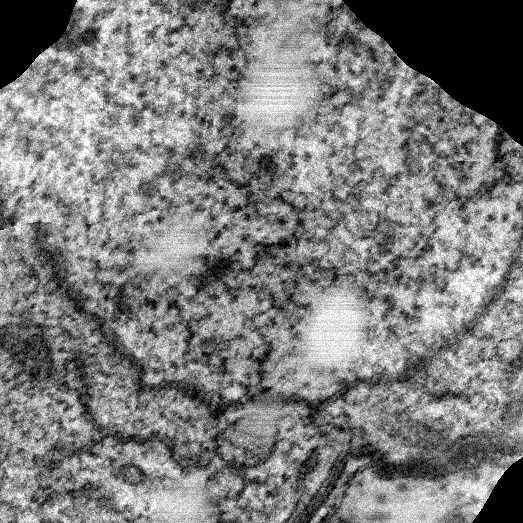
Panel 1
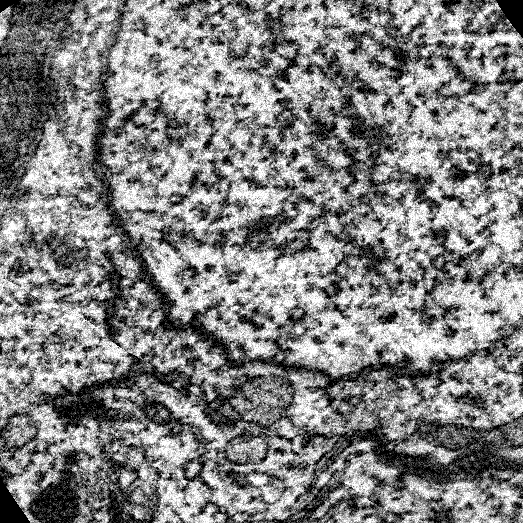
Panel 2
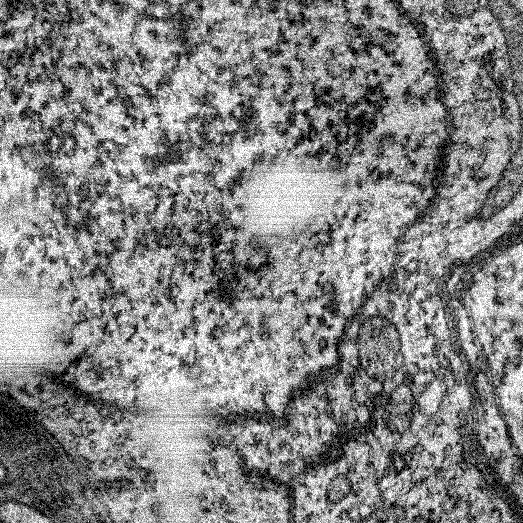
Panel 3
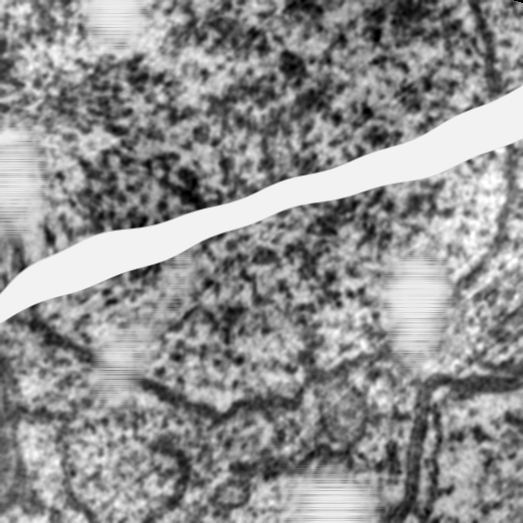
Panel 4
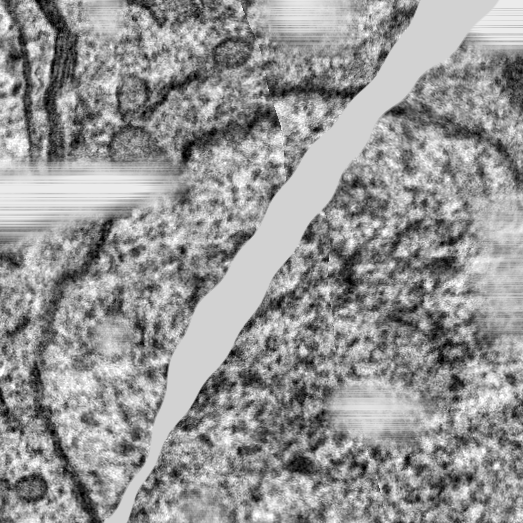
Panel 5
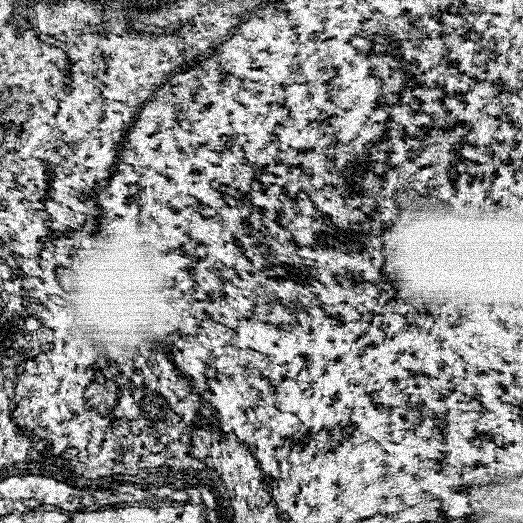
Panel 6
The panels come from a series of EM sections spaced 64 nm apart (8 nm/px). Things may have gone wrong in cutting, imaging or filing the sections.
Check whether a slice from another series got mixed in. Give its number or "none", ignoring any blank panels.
none

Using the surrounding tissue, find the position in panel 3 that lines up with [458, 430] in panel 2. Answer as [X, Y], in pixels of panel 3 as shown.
[497, 190]

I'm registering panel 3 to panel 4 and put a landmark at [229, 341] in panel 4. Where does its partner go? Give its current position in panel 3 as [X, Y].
[253, 346]

